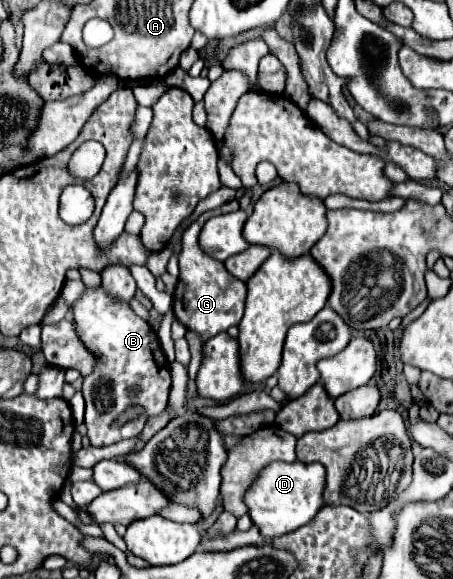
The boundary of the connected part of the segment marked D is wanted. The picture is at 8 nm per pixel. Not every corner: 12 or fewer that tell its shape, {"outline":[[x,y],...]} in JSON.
{"outline":[[276,461],[246,495],[266,539],[324,507],[320,463]]}

